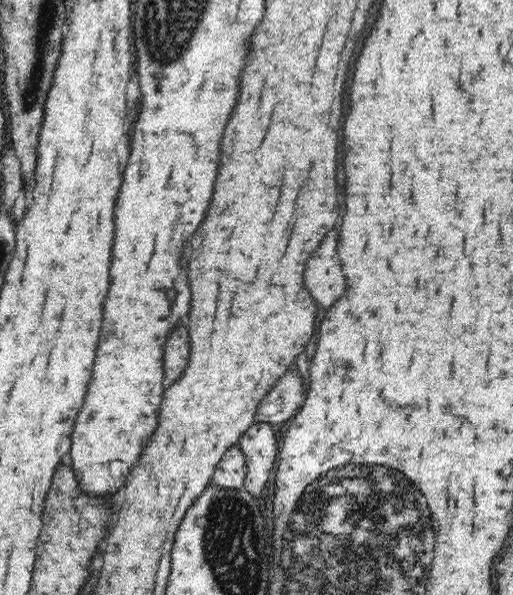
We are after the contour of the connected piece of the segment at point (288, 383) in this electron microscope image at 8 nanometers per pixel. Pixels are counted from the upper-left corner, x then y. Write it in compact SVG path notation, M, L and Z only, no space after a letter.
M288 371L278 386L261 400L254 421L278 429L298 414L305 402L305 392L299 374Z

